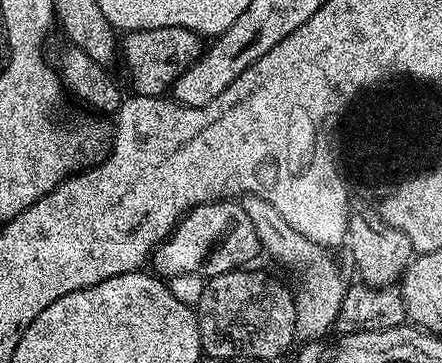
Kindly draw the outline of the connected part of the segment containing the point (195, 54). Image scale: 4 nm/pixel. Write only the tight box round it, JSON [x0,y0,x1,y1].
[118,28,202,98]

